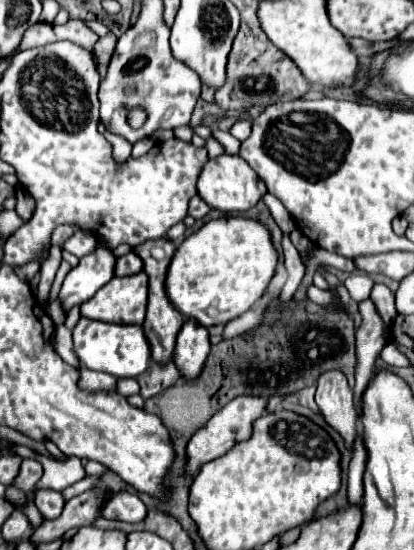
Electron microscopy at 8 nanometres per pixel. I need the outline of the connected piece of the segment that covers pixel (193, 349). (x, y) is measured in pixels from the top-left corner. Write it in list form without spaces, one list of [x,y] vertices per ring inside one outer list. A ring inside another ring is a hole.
[[[186,318],[182,330],[178,332],[176,350],[174,350],[174,362],[180,368],[184,378],[196,378],[208,358],[210,352],[210,340],[208,340],[208,328],[198,326],[194,318]]]

